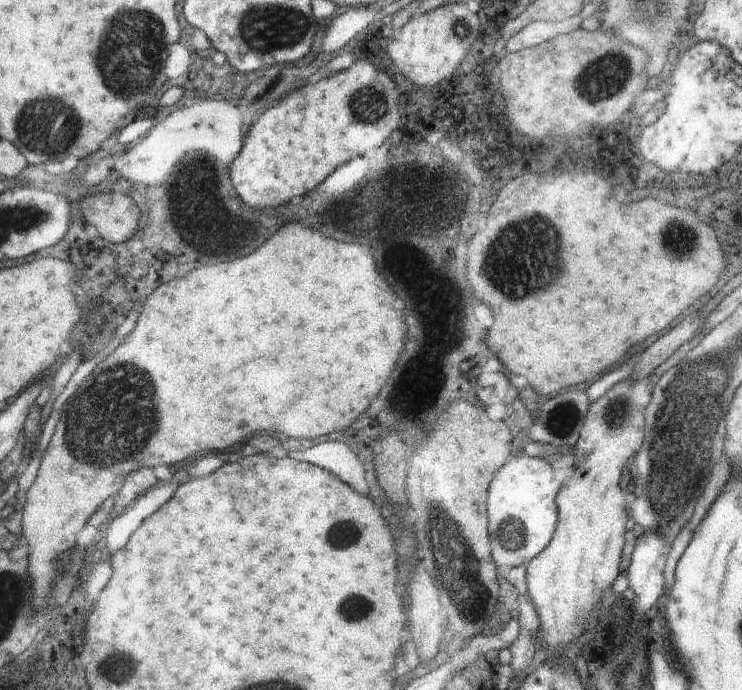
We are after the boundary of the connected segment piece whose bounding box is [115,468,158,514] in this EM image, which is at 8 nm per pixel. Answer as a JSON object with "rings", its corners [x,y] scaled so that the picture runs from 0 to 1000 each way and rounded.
{"rings":[[[191,678],[191,681],[178,684],[167,696],[159,719],[155,719],[156,743],[164,742],[164,736],[181,730],[197,712],[210,704],[210,699],[213,699],[213,693],[205,678]]]}

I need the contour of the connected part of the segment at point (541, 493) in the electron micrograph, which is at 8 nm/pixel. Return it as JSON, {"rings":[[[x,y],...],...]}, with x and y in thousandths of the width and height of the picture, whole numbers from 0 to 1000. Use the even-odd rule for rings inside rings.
{"rings":[[[704,655],[687,664],[687,670],[682,670],[671,687],[666,687],[658,707],[658,771],[663,809],[671,822],[691,825],[709,820],[739,791],[751,761],[749,717],[756,709],[741,674],[733,665]]]}

